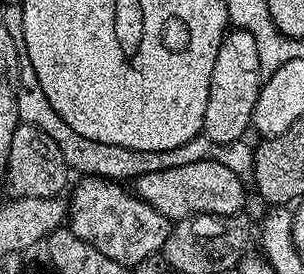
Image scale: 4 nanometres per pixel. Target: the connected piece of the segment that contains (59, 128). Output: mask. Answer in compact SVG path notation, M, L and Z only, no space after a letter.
M23 52L19 56L19 88L17 89L17 103L19 104L19 116L22 123L33 126L39 132L43 132L56 144L59 152L63 152L63 160L70 171L81 176L94 178L109 178L113 182L122 184L130 180L136 180L149 172L162 172L163 169L176 168L183 164L194 164L205 159L218 161L240 176L249 176L253 173L254 147L248 146L248 141L228 142L226 146L220 146L212 142L210 138L198 136L187 140L187 144L179 144L179 148L171 148L163 152L139 152L135 148L119 148L119 144L103 144L99 140L90 140L87 136L79 136L75 128L71 128L55 112L55 108L49 106L47 96L35 76L35 72L29 66L29 57Z

